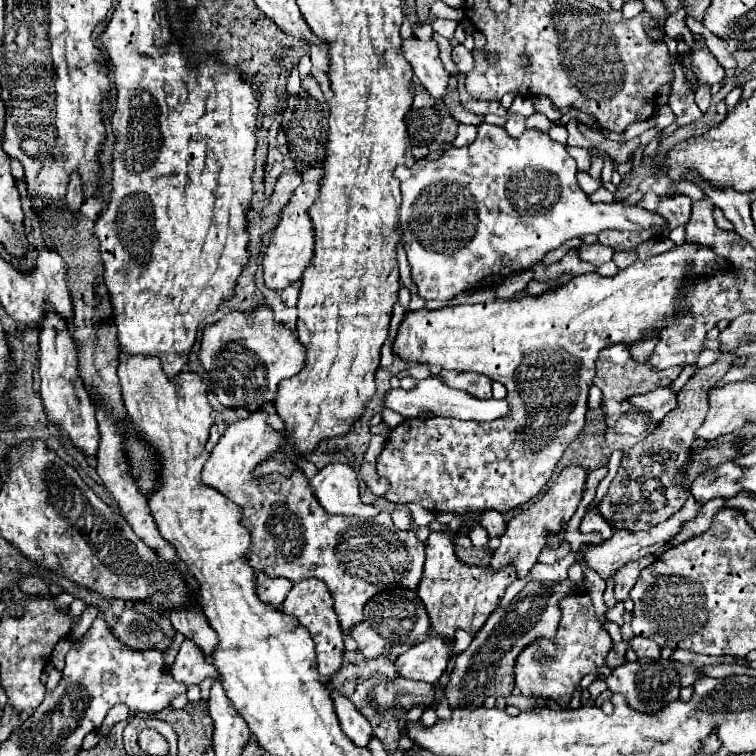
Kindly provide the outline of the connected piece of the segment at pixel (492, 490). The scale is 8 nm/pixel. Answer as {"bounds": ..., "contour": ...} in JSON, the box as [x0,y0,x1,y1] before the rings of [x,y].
{"bounds":[378,243,730,515],"contour":[[[682,243],[648,261],[634,261],[614,277],[602,277],[598,273],[580,275],[538,297],[524,295],[520,299],[490,299],[486,303],[442,307],[434,311],[424,307],[406,313],[392,345],[402,359],[440,365],[442,369],[484,373],[506,385],[510,413],[490,423],[450,417],[418,417],[406,419],[390,429],[386,445],[378,457],[378,475],[392,483],[392,501],[420,503],[432,513],[450,511],[476,515],[484,509],[506,513],[536,497],[550,481],[564,449],[584,427],[588,411],[586,399],[596,375],[594,361],[598,353],[608,345],[640,341],[654,331],[662,331],[666,323],[674,323],[678,315],[686,315],[688,307],[686,299],[682,299],[682,287],[688,283],[686,269],[692,271],[692,279],[702,279],[714,271],[730,271],[730,263],[722,263],[710,247]]]}

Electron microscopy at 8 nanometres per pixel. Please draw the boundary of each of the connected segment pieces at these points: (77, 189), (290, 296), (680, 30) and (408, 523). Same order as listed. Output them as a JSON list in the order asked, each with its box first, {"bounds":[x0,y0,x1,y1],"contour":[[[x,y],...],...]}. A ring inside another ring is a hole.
[{"bounds":[66,173,84,211],"contour":[[[76,173],[70,175],[70,181],[68,181],[68,191],[66,191],[66,207],[70,207],[70,211],[80,211],[82,207],[82,201],[84,201],[84,193],[82,193],[82,179]]]},{"bounds":[282,281,300,307],"contour":[[[296,281],[296,283],[290,285],[290,287],[286,287],[286,289],[282,291],[282,303],[284,303],[286,307],[294,307],[296,301],[298,301],[298,291],[300,291],[300,281]]]},{"bounds":[665,7,694,47],"contour":[[[682,7],[676,13],[675,16],[669,16],[665,23],[665,34],[669,38],[677,38],[683,36],[683,40],[686,45],[692,47],[694,43],[693,34],[689,31],[685,24],[686,10]]]},{"bounds":[392,509,412,531],"contour":[[[396,509],[392,513],[393,521],[396,527],[402,531],[407,531],[412,528],[412,517],[405,509]]]}]

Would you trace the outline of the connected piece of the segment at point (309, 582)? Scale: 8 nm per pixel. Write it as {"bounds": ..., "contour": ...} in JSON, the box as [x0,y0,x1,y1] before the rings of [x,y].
{"bounds":[282,579,344,677],"contour":[[[302,579],[300,583],[296,583],[284,605],[282,611],[290,611],[292,615],[298,617],[298,621],[310,631],[312,641],[316,643],[316,655],[318,655],[318,671],[322,677],[332,677],[340,665],[342,665],[342,653],[344,653],[344,639],[342,639],[342,627],[338,623],[338,617],[334,615],[334,607],[332,607],[332,595],[326,587],[326,583],[322,583],[320,579]]]}

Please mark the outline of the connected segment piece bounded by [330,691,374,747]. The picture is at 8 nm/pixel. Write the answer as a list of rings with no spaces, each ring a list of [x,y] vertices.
[[[330,691],[332,695],[332,701],[334,701],[334,707],[336,707],[336,715],[340,719],[340,725],[342,725],[342,731],[354,741],[358,743],[360,747],[364,747],[370,737],[374,735],[368,719],[356,709],[356,705],[342,693],[336,693],[336,691]]]

